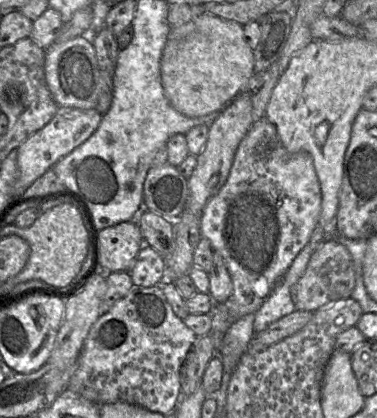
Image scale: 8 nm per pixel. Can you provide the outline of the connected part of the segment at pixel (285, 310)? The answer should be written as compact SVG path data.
M308 243L305 245L260 309L254 314L253 330L255 333L265 330L270 324L296 310L291 298L291 287L303 275L315 249L311 248Z

